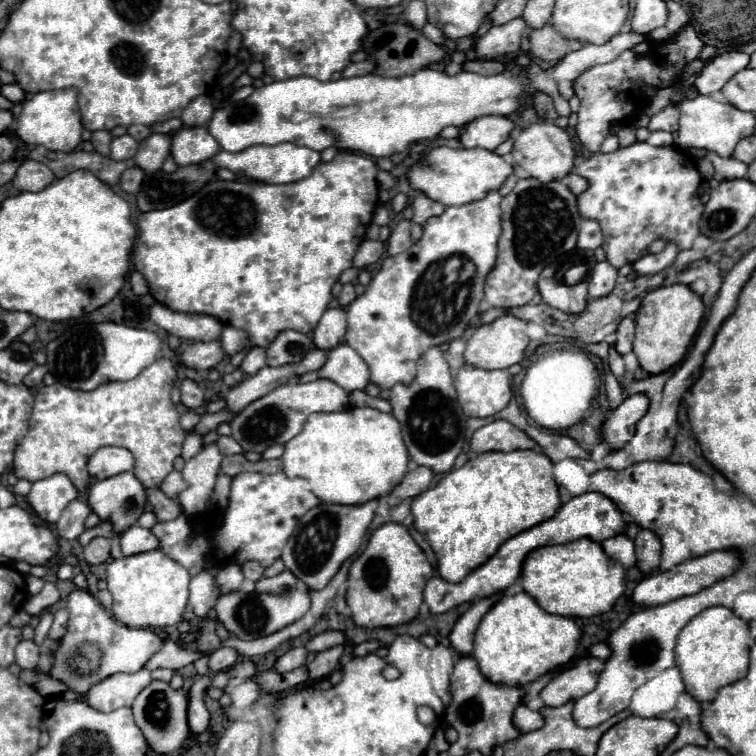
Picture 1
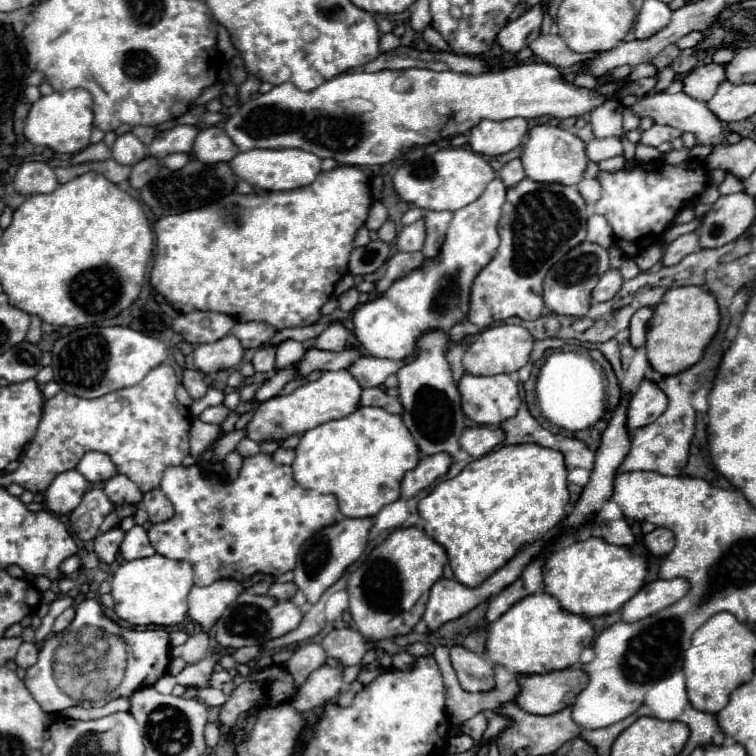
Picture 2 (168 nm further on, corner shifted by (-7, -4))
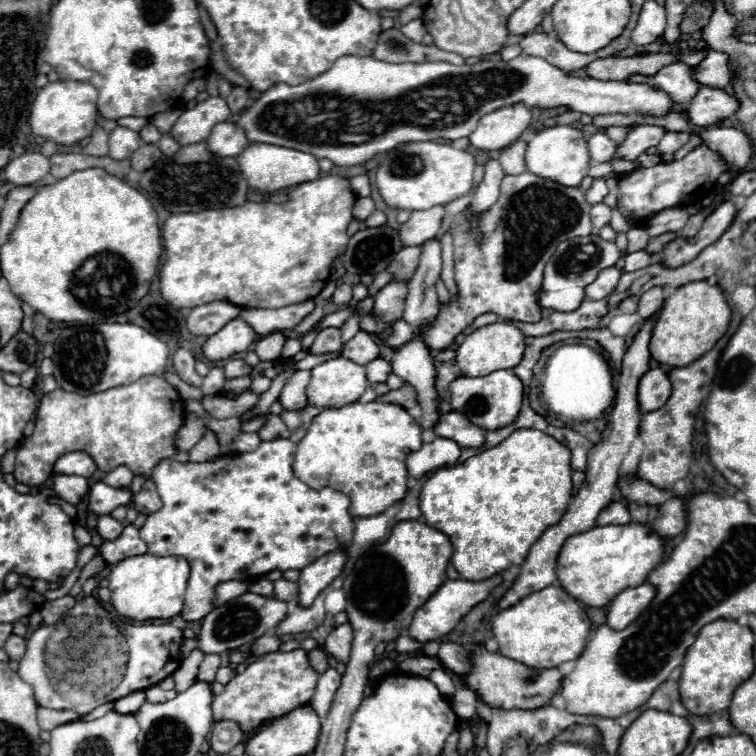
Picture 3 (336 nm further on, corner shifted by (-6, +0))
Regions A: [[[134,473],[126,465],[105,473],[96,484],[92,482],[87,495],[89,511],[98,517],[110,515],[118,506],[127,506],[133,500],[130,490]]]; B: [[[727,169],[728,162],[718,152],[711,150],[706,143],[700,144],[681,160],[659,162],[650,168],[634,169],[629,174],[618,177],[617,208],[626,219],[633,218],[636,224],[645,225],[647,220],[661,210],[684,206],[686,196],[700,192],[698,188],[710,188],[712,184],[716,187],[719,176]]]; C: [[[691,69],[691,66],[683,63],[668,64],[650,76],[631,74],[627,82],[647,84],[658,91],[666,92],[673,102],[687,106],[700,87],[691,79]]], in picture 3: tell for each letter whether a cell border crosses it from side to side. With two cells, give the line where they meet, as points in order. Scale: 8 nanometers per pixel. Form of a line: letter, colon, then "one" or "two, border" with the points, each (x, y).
A: two, border (101, 478), (105, 483), (113, 487), (129, 487)
B: one
C: one

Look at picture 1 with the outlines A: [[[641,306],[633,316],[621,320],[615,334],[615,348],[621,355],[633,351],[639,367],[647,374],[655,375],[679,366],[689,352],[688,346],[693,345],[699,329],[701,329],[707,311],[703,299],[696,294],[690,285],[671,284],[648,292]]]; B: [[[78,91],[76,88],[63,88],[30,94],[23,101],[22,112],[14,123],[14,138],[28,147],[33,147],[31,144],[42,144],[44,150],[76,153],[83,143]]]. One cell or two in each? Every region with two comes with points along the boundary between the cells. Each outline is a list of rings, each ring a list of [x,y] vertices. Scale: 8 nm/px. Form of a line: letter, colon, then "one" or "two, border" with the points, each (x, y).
A: two, border (634, 316), (634, 333), (633, 350)
B: one

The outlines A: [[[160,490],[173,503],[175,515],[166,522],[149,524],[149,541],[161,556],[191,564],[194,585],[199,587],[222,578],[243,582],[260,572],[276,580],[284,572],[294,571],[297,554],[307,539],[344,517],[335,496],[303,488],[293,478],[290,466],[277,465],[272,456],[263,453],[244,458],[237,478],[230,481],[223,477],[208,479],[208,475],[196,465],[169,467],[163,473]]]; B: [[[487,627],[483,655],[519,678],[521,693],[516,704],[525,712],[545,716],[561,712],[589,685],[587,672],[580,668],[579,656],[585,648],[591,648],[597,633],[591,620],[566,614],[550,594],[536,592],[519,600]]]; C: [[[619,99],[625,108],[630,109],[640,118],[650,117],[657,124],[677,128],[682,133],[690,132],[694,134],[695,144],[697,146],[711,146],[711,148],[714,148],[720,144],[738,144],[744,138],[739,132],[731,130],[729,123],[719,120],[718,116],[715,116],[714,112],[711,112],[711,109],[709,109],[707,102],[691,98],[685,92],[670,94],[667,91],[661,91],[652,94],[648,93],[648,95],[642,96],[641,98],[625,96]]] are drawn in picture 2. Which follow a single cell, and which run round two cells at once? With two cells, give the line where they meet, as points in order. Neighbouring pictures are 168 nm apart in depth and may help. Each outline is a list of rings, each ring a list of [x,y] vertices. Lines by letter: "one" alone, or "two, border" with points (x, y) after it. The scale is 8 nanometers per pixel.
A: one
B: two, border (579, 666), (564, 667), (546, 673), (534, 673), (519, 678)
C: one

